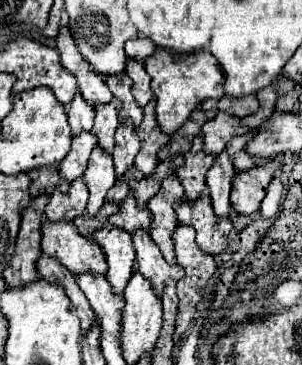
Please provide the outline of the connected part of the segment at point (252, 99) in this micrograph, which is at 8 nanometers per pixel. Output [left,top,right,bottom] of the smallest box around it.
[201,95,259,117]

